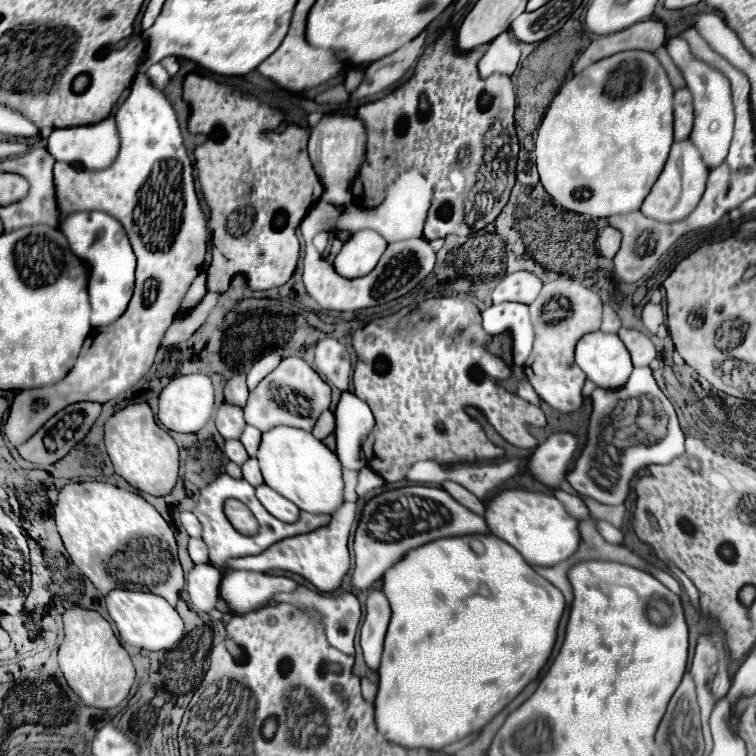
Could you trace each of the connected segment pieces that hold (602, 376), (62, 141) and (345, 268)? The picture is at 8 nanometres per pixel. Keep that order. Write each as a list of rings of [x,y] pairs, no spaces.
[[[604,331],[588,333],[578,341],[576,363],[602,389],[620,389],[632,373],[628,349],[618,335]]]
[[[110,115],[104,121],[88,127],[68,127],[68,129],[54,129],[52,135],[47,138],[47,149],[56,161],[66,163],[80,162],[86,171],[96,171],[110,167],[114,163],[118,151],[120,151],[120,135],[116,129],[116,119]]]
[[[372,229],[356,231],[348,237],[340,253],[334,257],[332,265],[336,267],[338,275],[362,277],[376,267],[386,245],[388,243],[384,241],[384,237]]]

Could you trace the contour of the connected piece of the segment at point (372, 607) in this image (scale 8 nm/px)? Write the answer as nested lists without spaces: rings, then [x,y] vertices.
[[[370,589],[366,599],[366,617],[360,629],[360,647],[364,651],[364,659],[370,669],[378,669],[380,665],[388,621],[390,621],[390,603],[384,591]]]

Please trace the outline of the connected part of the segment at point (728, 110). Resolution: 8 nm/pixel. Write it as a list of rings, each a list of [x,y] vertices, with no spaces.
[[[670,37],[666,43],[666,49],[672,57],[672,61],[682,69],[684,79],[690,83],[688,89],[694,97],[694,129],[690,135],[690,141],[696,145],[696,149],[702,155],[702,161],[708,169],[714,169],[722,165],[722,161],[728,155],[730,139],[732,139],[732,127],[734,127],[734,107],[732,107],[732,95],[730,95],[730,83],[728,79],[716,71],[714,67],[708,67],[708,63],[694,59],[690,55],[688,43],[682,37]]]

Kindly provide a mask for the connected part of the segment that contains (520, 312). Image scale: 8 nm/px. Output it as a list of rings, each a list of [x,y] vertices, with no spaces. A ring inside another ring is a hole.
[[[498,303],[492,305],[490,309],[486,309],[482,313],[484,319],[484,331],[490,335],[502,335],[502,333],[510,333],[512,335],[512,357],[514,357],[514,365],[522,367],[526,357],[530,355],[533,346],[533,325],[530,323],[530,315],[528,315],[528,305],[524,303]]]

